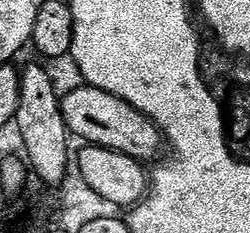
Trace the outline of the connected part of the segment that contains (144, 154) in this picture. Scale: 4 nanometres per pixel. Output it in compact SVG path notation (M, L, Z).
M82 86L75 88L68 96L64 95L61 100L63 109L63 124L67 127L68 133L75 136L87 146L96 148L108 148L111 152L122 152L124 156L132 156L134 160L148 162L159 152L159 147L164 147L165 140L152 119L140 116L138 111L132 109L130 103L125 100L118 100L114 94L102 92L97 86Z

